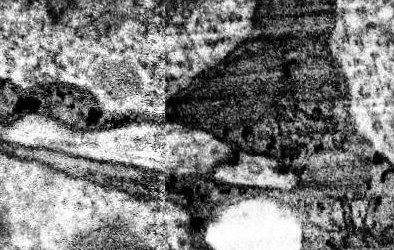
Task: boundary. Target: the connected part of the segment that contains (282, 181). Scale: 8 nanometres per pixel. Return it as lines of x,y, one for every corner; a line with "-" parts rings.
239,151
233,163
217,165
217,169
207,175
207,179
237,187
279,189
285,193
301,189
301,179
295,169
283,169
271,155
255,155
245,151

